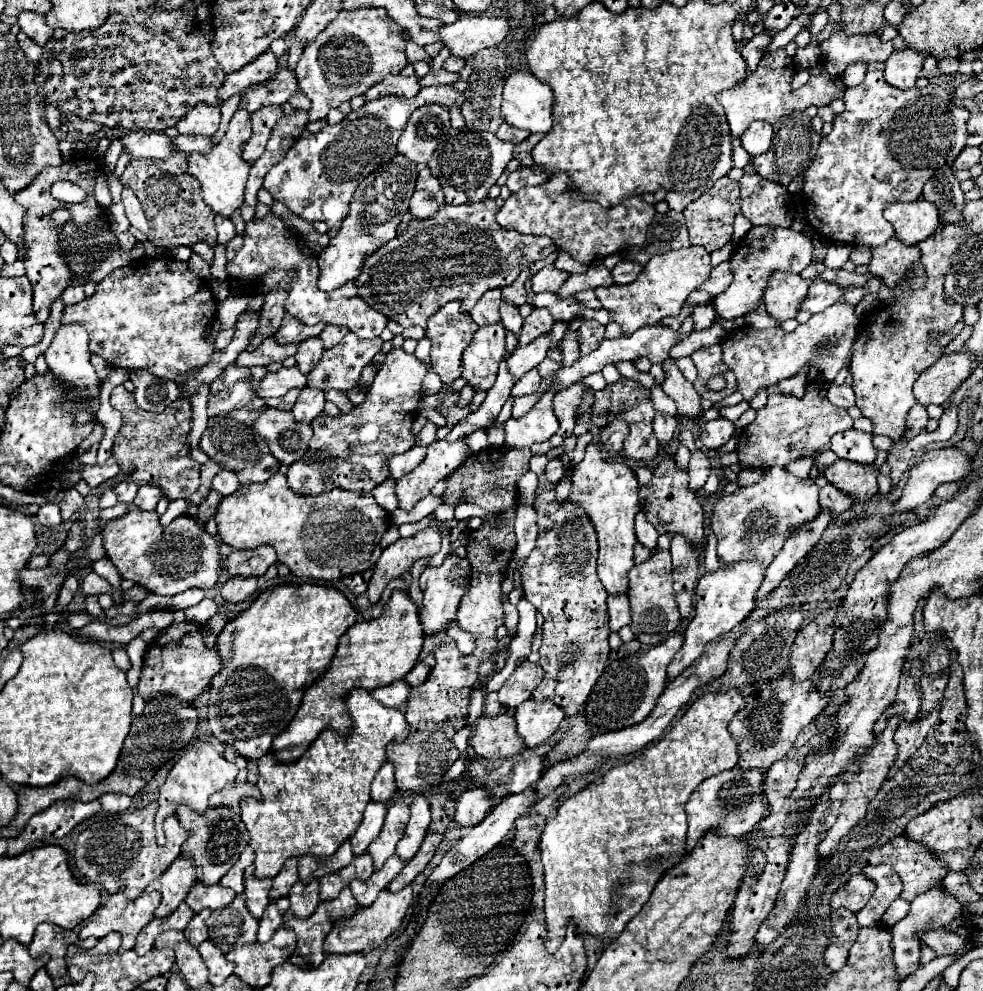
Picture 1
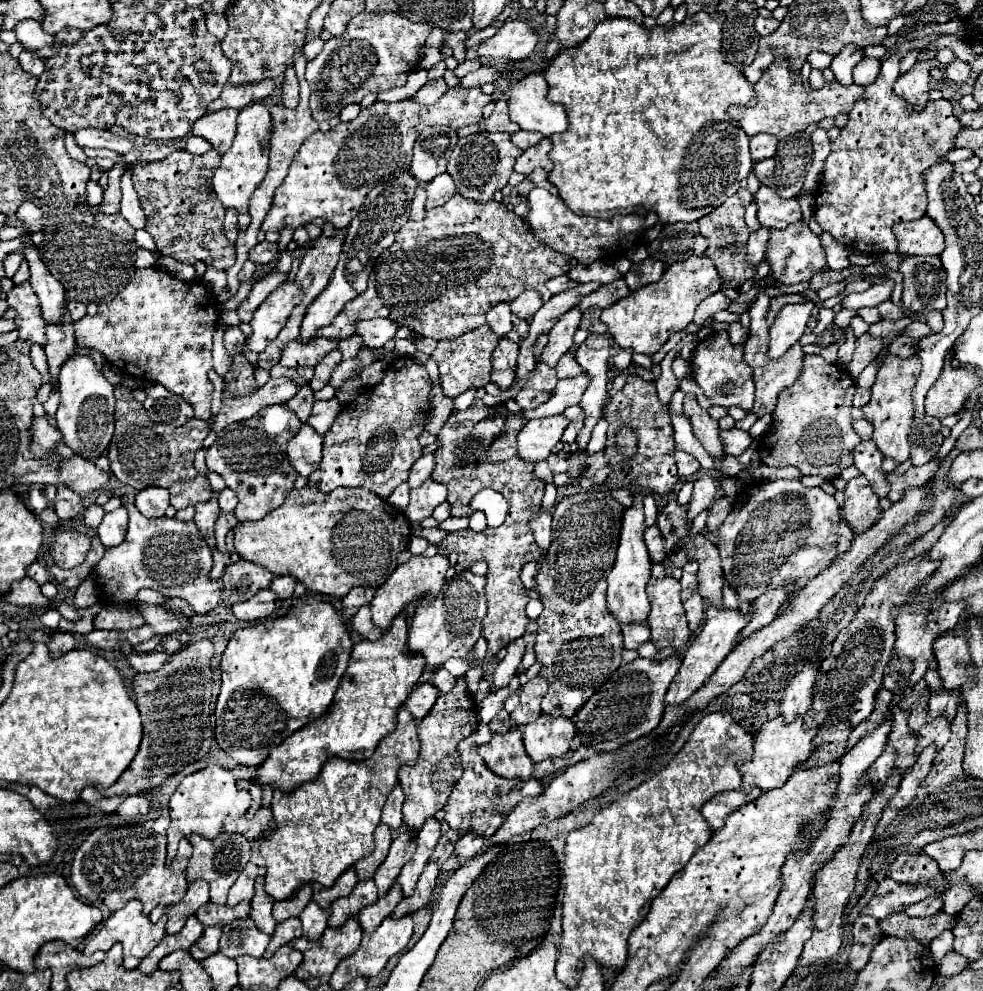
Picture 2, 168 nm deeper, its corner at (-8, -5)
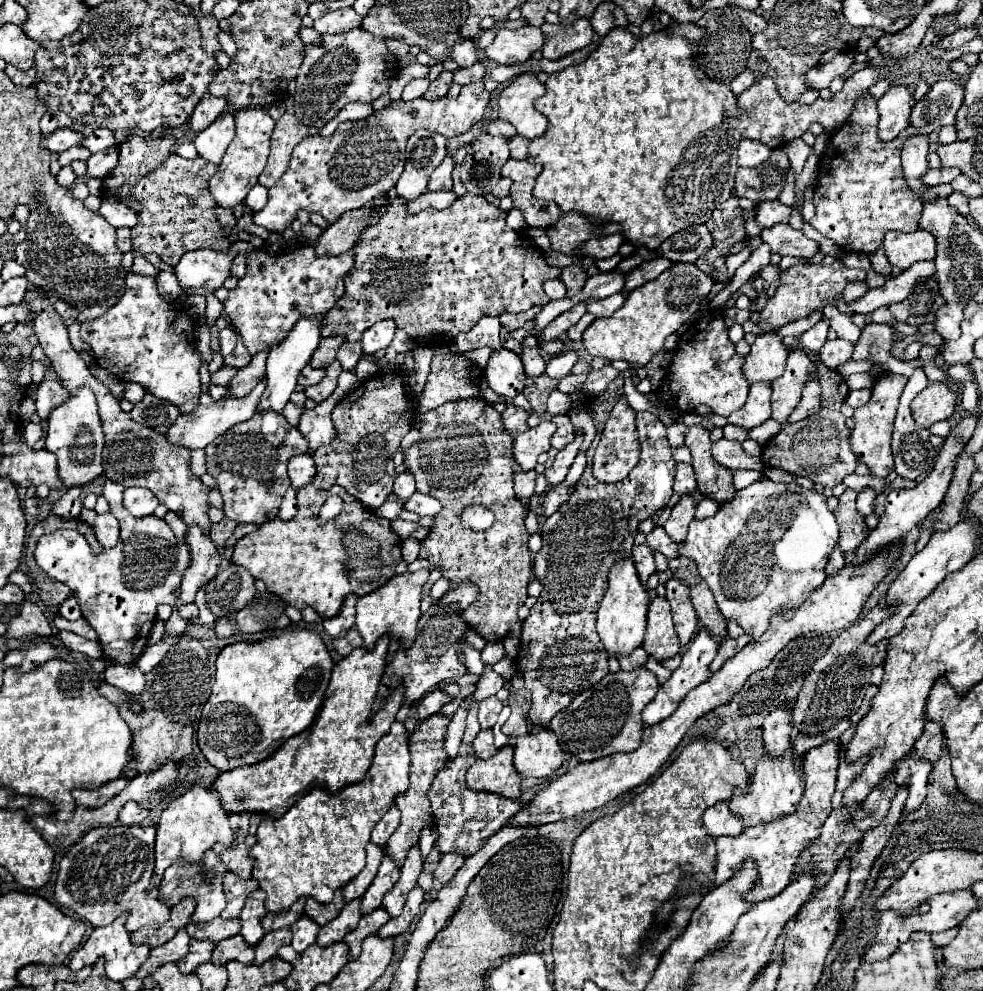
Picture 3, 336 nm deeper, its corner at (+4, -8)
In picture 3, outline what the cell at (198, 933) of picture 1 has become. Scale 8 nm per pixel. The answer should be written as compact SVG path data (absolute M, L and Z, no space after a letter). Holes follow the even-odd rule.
M192 939L192 941L190 941L190 953L178 963L178 969L180 969L184 975L194 973L194 969L196 969L198 965L210 961L212 951L214 951L214 943L212 943L212 941Z

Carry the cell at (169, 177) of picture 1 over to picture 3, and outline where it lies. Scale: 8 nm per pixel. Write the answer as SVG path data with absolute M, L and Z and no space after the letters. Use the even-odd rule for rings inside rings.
M174 153L164 161L160 171L146 175L132 189L132 199L140 199L142 203L138 225L132 229L134 249L142 253L156 253L170 267L174 267L184 253L194 249L228 251L230 241L216 219L216 201L208 191L208 181L216 171L218 165L212 165L202 157L188 161Z

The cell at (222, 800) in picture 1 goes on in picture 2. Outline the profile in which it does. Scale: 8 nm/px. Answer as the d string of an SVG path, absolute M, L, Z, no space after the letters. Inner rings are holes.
M260 806L252 818L240 816L234 820L234 824L230 824L230 818L226 818L224 822L226 832L240 832L248 840L256 840L256 836L262 836L266 830L272 830L272 828L274 828L272 810L268 806Z

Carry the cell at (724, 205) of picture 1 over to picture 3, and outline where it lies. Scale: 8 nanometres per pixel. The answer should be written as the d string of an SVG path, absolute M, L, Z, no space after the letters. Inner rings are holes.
M730 197L720 207L716 207L712 217L706 221L706 227L714 235L714 247L712 247L712 251L708 251L702 257L700 271L708 273L708 275L714 271L716 273L714 281L724 283L726 281L724 259L726 259L726 255L730 255L730 249L746 237L744 217L742 217L742 209L738 205L738 199Z

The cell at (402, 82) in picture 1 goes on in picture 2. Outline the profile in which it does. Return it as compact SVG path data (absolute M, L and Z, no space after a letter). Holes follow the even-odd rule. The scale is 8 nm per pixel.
M444 78L430 80L430 82L426 82L410 100L412 100L412 102L418 102L418 104L434 104L446 90L448 90L448 86L446 86Z

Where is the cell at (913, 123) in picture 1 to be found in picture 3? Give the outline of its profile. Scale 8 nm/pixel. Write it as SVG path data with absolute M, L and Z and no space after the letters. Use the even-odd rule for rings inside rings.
M864 93L848 117L848 121L830 137L828 149L822 155L822 165L818 173L816 193L814 193L814 205L816 213L810 219L810 225L820 231L824 237L832 239L838 247L844 251L858 251L858 253L874 253L882 245L882 237L888 231L902 231L912 233L918 229L918 221L922 215L922 203L916 203L916 195L910 191L910 187L900 187L900 149L904 141L914 133L914 127L908 127L898 139L894 141L880 141L878 139L878 111L876 111L876 99Z

